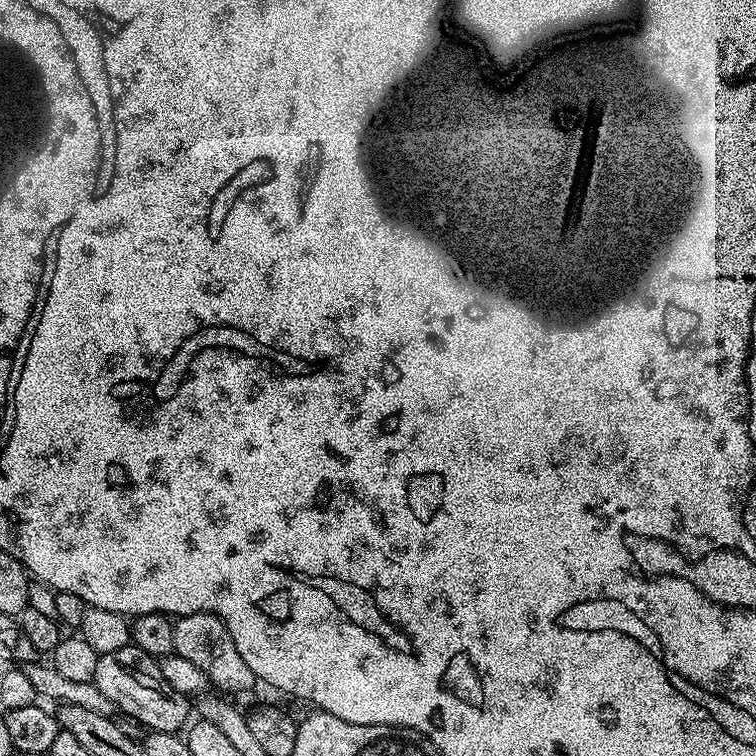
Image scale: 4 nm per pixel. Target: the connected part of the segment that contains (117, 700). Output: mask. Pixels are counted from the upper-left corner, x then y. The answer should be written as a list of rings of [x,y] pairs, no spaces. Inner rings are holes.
[[[134,646],[114,650],[114,654],[100,657],[94,683],[103,696],[110,698],[113,709],[120,711],[121,708],[124,711],[123,715],[139,724],[141,729],[179,733],[189,723],[189,697],[174,690],[174,686],[166,682],[157,657],[146,654]]]

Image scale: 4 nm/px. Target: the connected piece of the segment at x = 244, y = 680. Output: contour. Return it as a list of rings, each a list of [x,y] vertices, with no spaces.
[[[212,612],[186,614],[175,621],[174,653],[186,658],[186,662],[191,662],[193,666],[198,666],[198,670],[206,674],[209,685],[221,693],[248,692],[252,687],[257,687],[254,670],[250,670],[250,666],[246,666],[246,661],[242,659],[242,654],[238,654],[238,646],[234,646],[230,630],[226,630],[222,618],[218,618]]]

